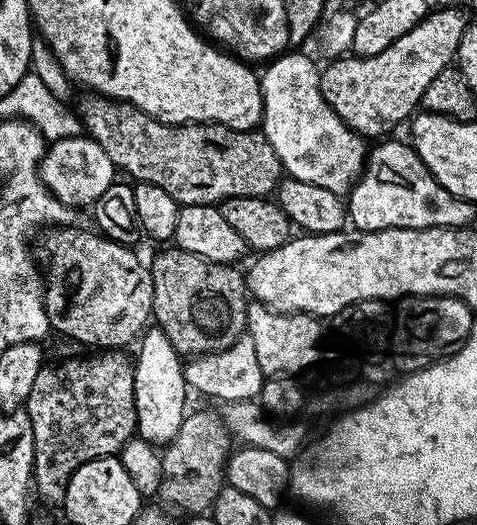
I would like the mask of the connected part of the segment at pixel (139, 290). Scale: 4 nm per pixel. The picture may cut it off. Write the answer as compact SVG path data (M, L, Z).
M53 227L48 230L49 233L45 237L45 253L49 256L49 270L46 268L43 273L43 284L45 286L45 310L47 311L47 319L49 320L50 330L54 334L62 333L65 337L70 337L73 341L78 341L81 345L94 345L97 351L117 351L121 345L129 345L138 340L139 334L150 324L153 315L153 280L149 274L149 265L141 262L132 252L130 246L120 245L118 241L102 235L100 232L92 231L88 233L85 229L77 229L78 227Z

